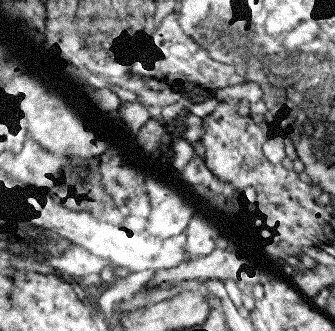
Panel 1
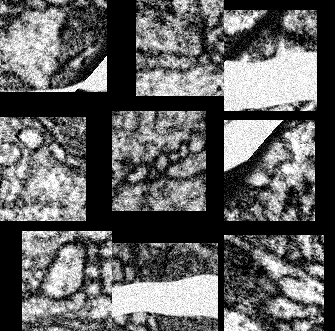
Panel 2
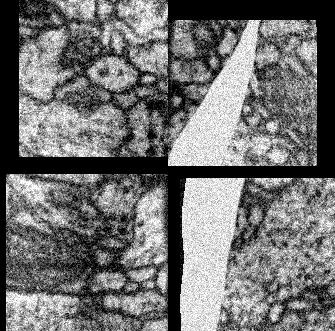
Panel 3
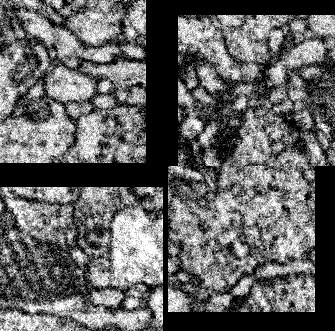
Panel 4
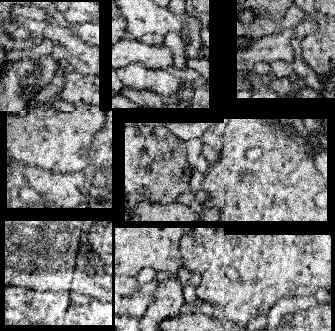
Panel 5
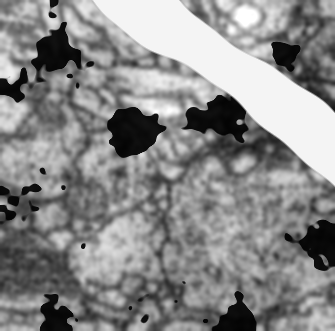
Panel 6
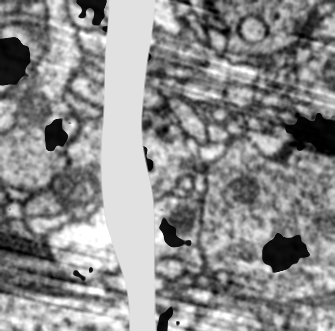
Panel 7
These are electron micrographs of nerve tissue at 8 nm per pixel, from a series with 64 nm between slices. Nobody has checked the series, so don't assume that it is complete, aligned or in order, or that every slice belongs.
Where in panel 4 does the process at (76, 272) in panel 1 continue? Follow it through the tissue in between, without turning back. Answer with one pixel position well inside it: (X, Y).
(111, 298)

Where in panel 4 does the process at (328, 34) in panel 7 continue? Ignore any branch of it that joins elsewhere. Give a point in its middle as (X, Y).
(326, 22)

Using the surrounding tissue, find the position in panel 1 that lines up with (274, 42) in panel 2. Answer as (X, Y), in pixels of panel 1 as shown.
(174, 97)

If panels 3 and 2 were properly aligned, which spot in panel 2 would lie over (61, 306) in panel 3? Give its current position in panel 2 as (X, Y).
(242, 323)

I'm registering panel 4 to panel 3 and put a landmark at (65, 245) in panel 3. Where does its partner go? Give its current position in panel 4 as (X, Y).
(48, 261)

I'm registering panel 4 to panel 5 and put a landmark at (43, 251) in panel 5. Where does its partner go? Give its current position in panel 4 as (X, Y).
(34, 279)

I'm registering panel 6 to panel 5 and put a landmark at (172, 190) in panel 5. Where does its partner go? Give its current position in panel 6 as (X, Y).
(143, 195)

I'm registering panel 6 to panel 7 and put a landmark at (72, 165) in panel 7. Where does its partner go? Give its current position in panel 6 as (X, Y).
(84, 177)

